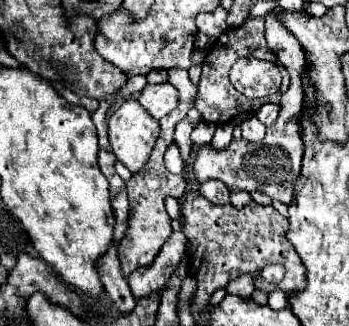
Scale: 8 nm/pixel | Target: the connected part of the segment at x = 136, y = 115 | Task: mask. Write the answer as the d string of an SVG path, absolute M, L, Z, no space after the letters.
M135 98L125 100L109 116L109 142L113 154L131 172L139 172L143 164L147 164L157 136L159 120L151 118Z

